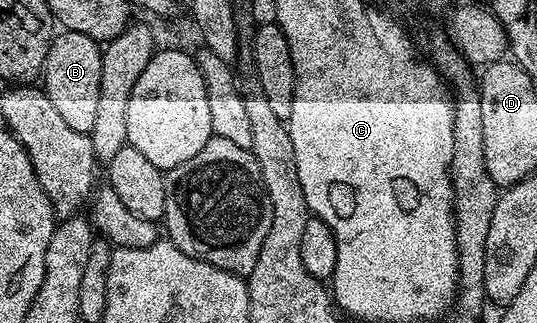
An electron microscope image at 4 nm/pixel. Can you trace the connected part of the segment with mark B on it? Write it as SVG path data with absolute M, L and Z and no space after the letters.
M62 31L50 42L46 67L40 78L52 107L75 131L90 133L96 119L96 102L100 99L100 63L103 46L88 35Z

